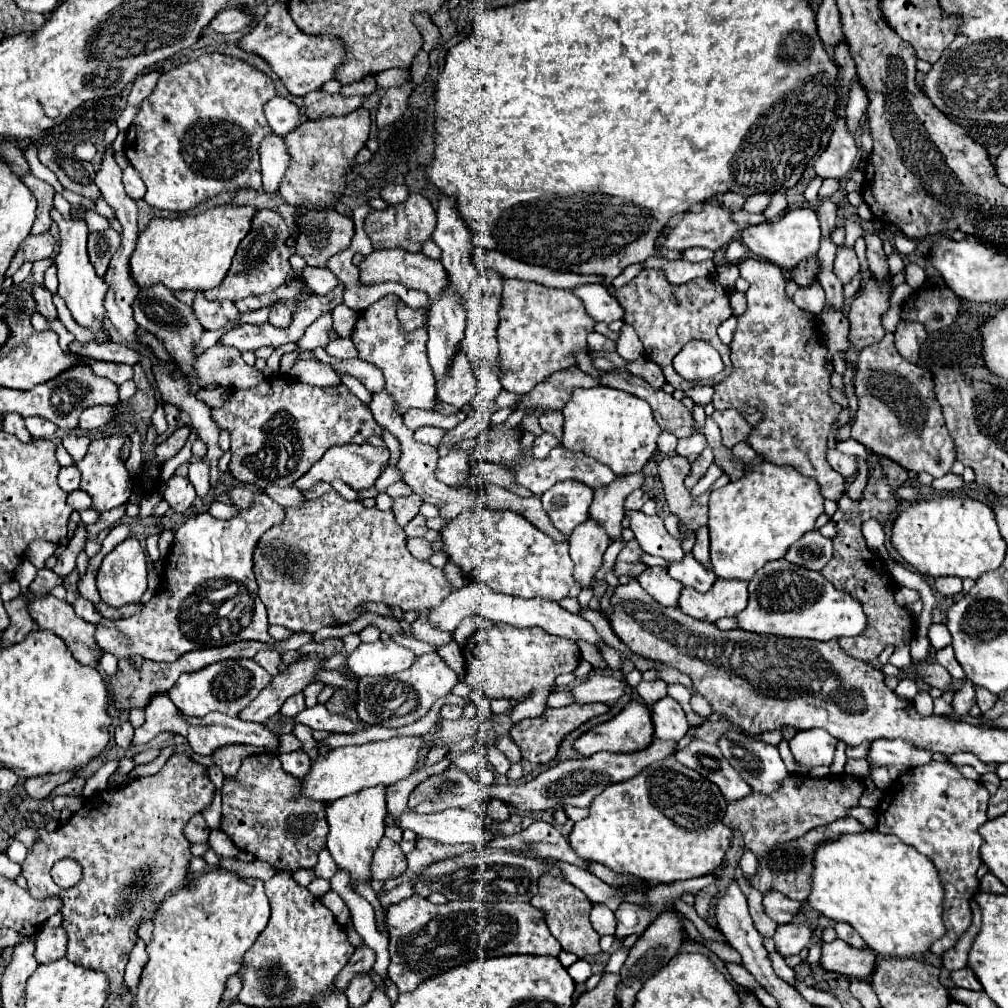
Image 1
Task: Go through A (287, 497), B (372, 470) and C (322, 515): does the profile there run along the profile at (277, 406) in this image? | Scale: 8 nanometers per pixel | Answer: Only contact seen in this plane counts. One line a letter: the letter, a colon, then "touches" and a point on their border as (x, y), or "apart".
A: touches (278, 486)
B: touches (323, 454)
C: apart

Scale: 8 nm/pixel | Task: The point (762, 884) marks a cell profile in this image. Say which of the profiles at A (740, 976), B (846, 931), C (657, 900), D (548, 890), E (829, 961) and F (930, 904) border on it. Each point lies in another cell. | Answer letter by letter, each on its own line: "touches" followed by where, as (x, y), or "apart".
A: apart
B: apart
C: apart
D: apart
E: apart
F: touches (818, 847)

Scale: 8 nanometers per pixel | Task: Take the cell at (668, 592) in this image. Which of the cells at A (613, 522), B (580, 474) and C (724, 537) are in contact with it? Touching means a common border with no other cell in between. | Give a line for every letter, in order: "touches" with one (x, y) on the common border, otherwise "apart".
A: apart
B: apart
C: apart

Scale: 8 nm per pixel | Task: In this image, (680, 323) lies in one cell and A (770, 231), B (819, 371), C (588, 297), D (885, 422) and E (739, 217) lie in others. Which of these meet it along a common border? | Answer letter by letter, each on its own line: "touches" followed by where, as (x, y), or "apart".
A: apart
B: touches (731, 362)
C: touches (620, 305)
D: apart
E: apart

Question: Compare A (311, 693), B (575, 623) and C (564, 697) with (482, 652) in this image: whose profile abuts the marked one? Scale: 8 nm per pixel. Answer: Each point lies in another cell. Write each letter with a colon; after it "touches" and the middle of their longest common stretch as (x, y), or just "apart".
A: apart
B: touches (537, 627)
C: touches (547, 697)

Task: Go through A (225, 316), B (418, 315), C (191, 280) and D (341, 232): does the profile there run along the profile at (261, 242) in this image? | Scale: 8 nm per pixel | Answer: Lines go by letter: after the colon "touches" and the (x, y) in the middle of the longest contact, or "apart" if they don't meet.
A: touches (216, 300)
B: apart
C: touches (234, 255)
D: touches (289, 244)

